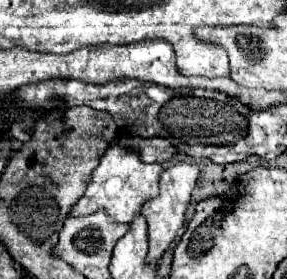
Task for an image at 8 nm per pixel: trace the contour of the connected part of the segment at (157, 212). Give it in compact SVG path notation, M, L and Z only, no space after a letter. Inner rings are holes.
M177 162L173 166L167 166L165 172L161 174L159 180L159 196L147 200L141 208L141 214L147 220L147 230L149 230L149 254L147 254L147 262L151 260L159 260L163 256L163 252L169 248L169 244L173 242L177 230L183 226L185 220L185 210L189 206L191 200L191 192L195 188L195 182L199 180L201 174L201 166L193 164L193 162Z

